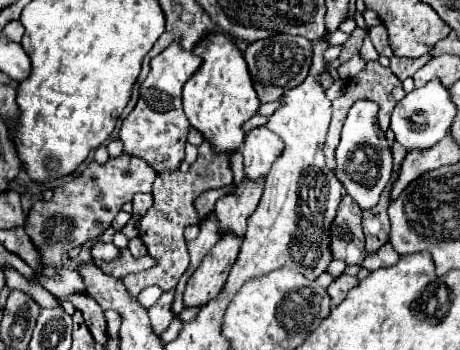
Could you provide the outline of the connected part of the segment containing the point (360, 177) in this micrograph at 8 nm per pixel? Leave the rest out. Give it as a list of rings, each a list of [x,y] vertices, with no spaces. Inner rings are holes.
[[[358,101],[352,105],[342,127],[340,145],[336,147],[336,177],[344,183],[348,195],[354,197],[362,209],[372,209],[378,203],[380,193],[392,175],[392,149],[386,133],[380,125],[376,125],[376,117],[378,105],[374,101]]]

